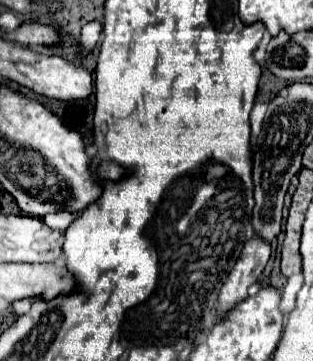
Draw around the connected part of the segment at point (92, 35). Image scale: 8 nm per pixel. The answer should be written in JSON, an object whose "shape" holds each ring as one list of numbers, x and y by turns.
{"shape":[[95,19,95,21,89,21,83,31,81,31,81,55,85,57,87,53,91,53,95,49,95,45,99,43,101,39,101,29,103,29,103,21,101,19]]}

